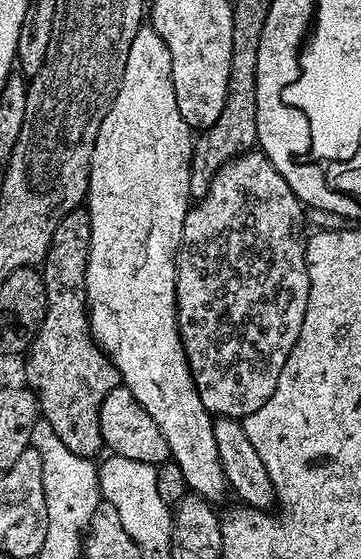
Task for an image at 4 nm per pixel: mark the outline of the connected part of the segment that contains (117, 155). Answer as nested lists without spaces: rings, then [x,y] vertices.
[[[140,26],[128,46],[128,62],[124,66],[122,81],[118,83],[118,93],[114,96],[112,106],[100,122],[100,134],[96,134],[96,146],[92,150],[90,159],[90,190],[88,193],[88,211],[90,213],[90,260],[86,263],[86,306],[90,318],[90,331],[94,333],[95,340],[108,353],[118,369],[121,383],[135,396],[136,402],[156,422],[160,434],[164,434],[164,442],[168,442],[173,463],[178,463],[178,472],[187,484],[193,495],[201,496],[203,500],[217,502],[222,495],[227,494],[228,485],[224,468],[217,454],[216,437],[213,434],[214,423],[211,413],[207,412],[204,402],[200,402],[198,391],[194,388],[194,377],[190,374],[190,366],[186,363],[186,352],[182,349],[182,340],[178,337],[178,324],[176,321],[176,305],[174,302],[174,278],[176,269],[174,258],[178,254],[178,247],[182,241],[182,227],[188,207],[191,205],[190,187],[190,156],[194,152],[192,130],[180,118],[180,106],[176,106],[176,90],[172,82],[172,62],[168,54],[168,46],[160,38],[160,34],[153,26]]]

